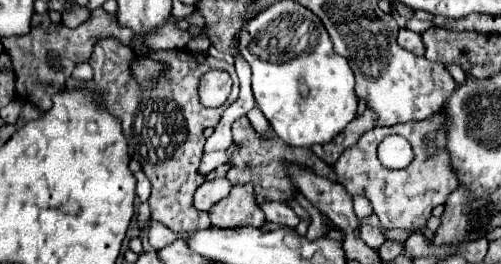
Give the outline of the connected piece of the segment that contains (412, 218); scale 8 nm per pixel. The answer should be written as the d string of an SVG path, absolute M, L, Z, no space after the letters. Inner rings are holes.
M437 112L435 116L421 120L421 122L407 122L407 124L399 124L399 126L391 126L391 128L373 128L369 132L363 134L363 138L359 138L359 142L351 148L347 148L339 160L335 162L335 172L339 178L339 184L345 186L345 190L351 196L365 196L371 204L375 204L375 212L383 224L383 228L407 228L407 230L421 230L429 216L431 210L437 204L443 204L447 200L447 196L457 188L457 176L449 166L449 154L441 148L435 156L427 156L425 148L427 148L427 136L439 144L445 142L445 118L441 112ZM389 134L399 134L399 136L407 136L409 142L413 144L413 162L403 168L403 170L391 170L385 168L379 158L377 158L377 146L379 142L389 136Z

